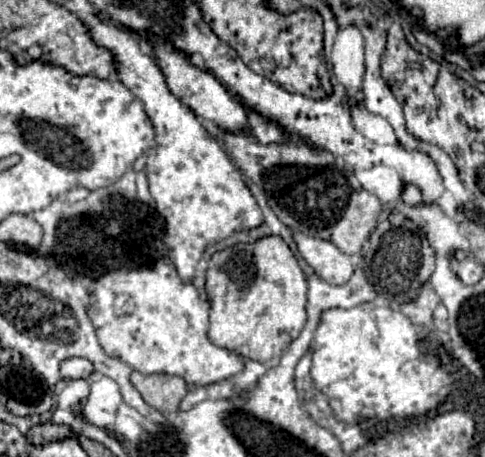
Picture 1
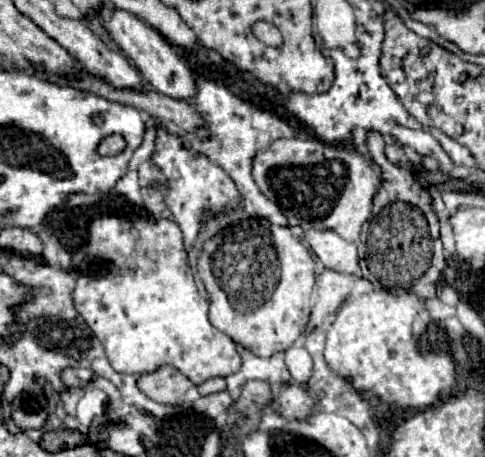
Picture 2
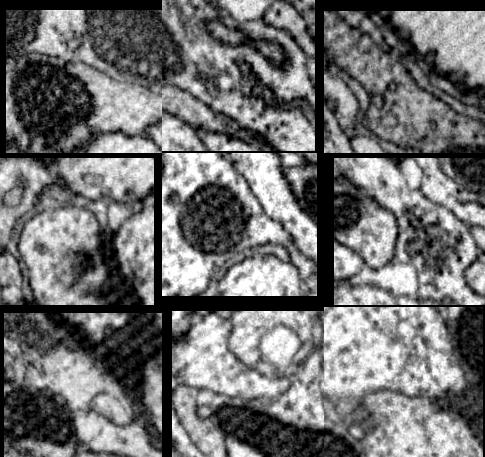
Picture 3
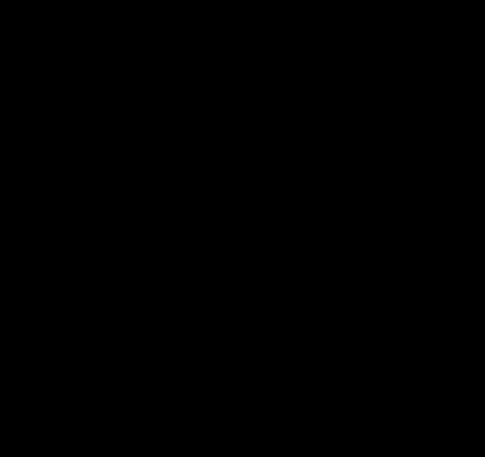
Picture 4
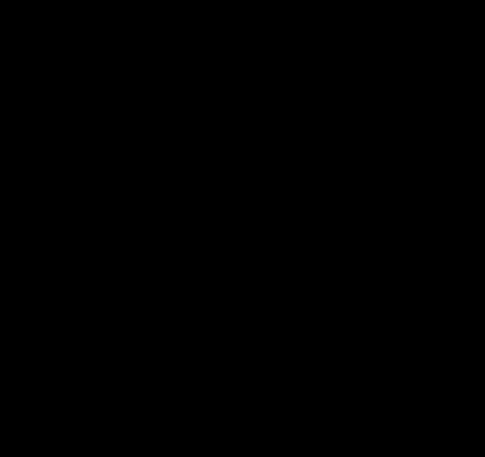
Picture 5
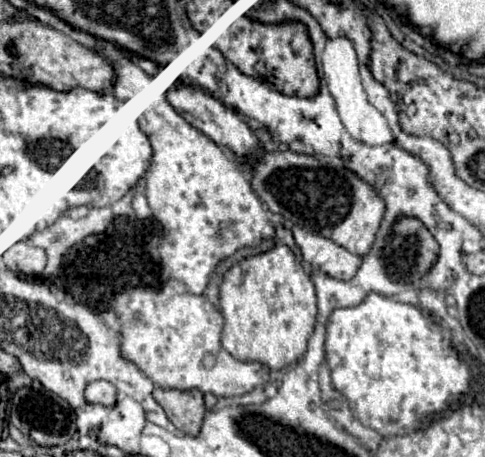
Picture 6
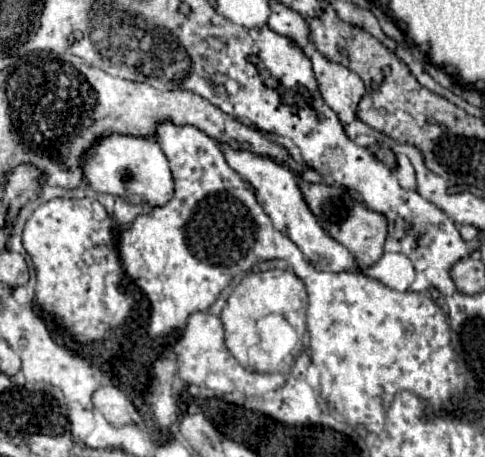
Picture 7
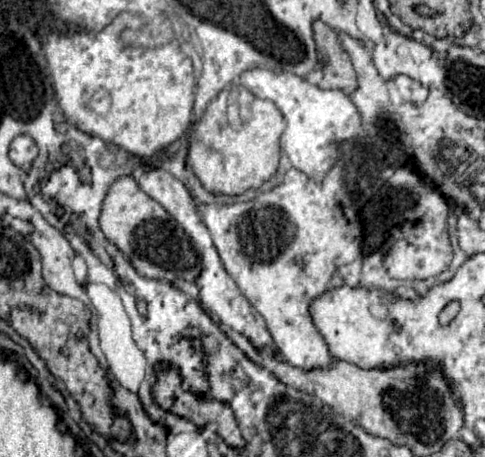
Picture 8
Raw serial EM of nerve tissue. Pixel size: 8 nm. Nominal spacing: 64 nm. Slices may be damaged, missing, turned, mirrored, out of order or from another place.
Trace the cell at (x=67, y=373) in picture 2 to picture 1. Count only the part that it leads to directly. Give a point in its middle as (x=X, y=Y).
(x=76, y=367)

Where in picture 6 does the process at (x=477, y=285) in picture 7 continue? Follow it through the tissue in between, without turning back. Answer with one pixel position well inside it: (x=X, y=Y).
(x=478, y=264)

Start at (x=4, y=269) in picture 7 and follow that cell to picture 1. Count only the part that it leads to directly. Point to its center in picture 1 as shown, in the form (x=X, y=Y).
(x=17, y=229)

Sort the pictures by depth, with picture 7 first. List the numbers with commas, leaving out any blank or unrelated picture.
7, 3, 8, 6, 1, 2

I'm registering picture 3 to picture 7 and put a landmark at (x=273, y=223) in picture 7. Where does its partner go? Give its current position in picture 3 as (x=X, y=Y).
(x=266, y=214)

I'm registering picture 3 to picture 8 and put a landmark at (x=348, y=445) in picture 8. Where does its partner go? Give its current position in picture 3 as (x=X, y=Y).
(x=106, y=44)

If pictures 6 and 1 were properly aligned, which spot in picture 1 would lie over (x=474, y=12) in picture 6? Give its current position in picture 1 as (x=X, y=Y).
(x=483, y=22)

